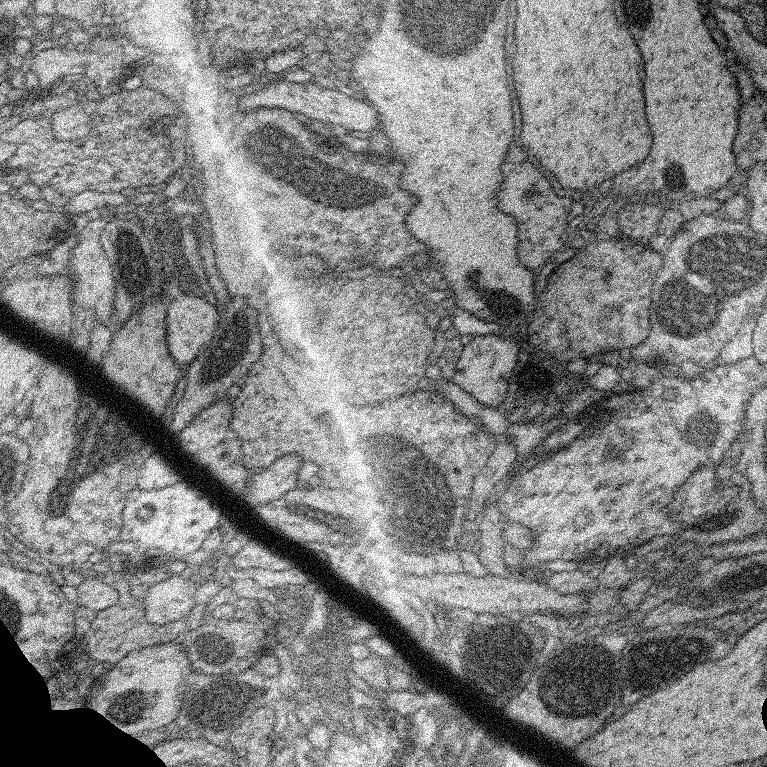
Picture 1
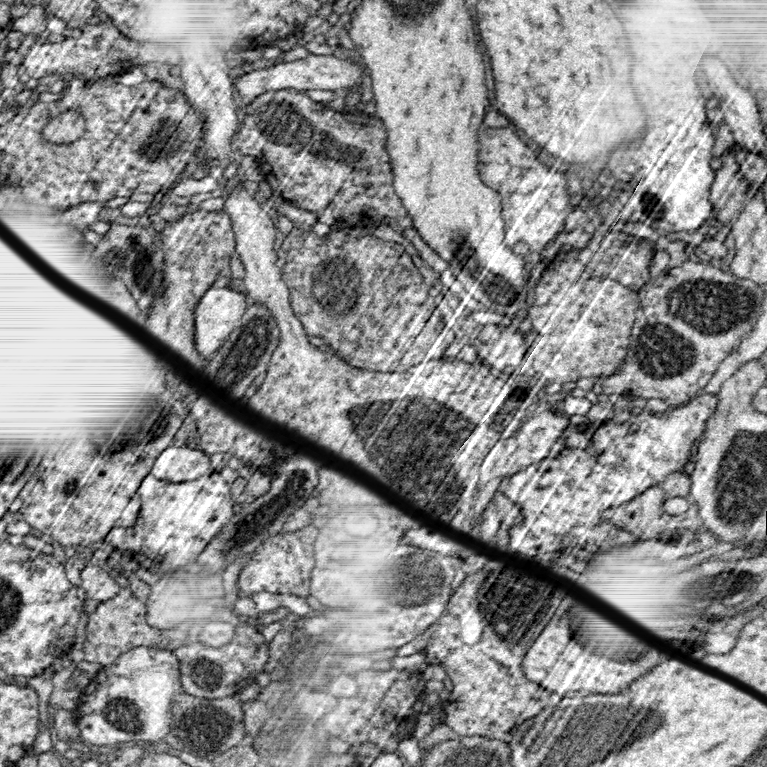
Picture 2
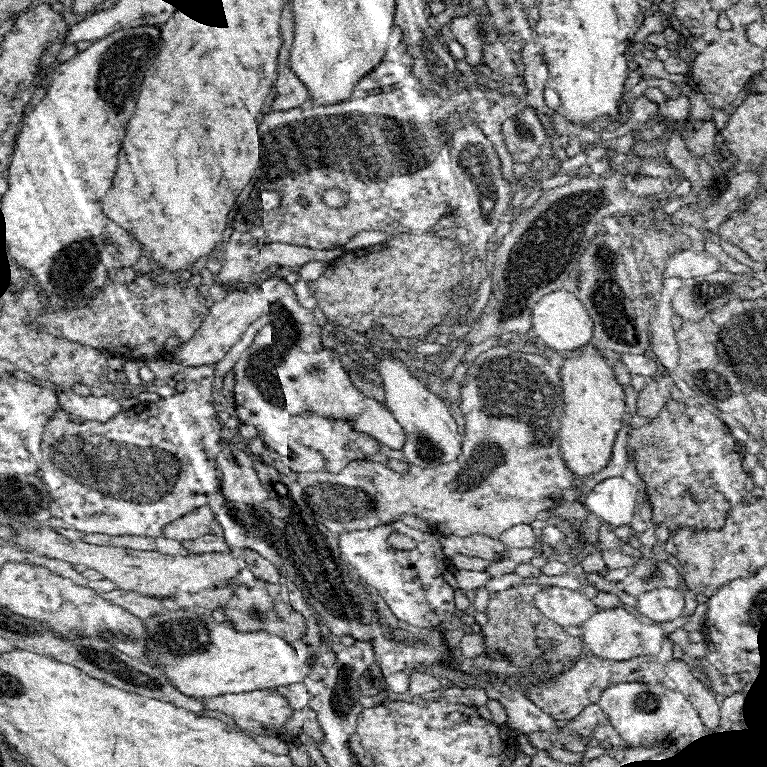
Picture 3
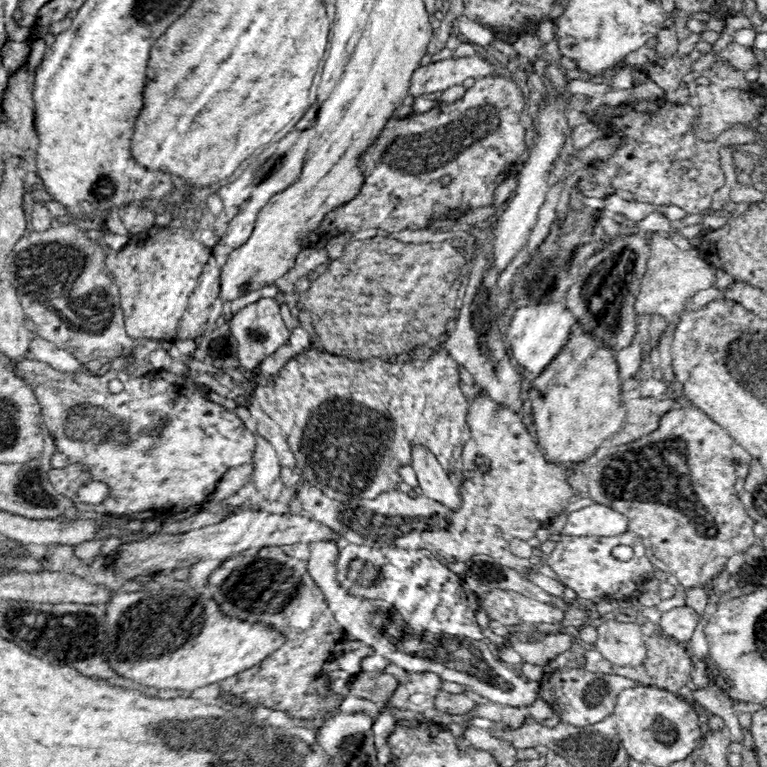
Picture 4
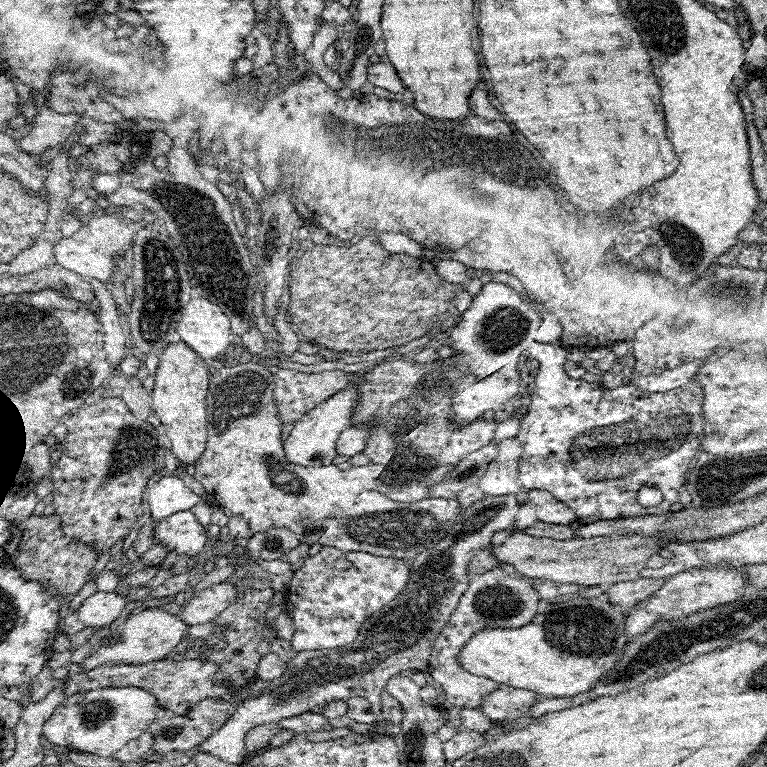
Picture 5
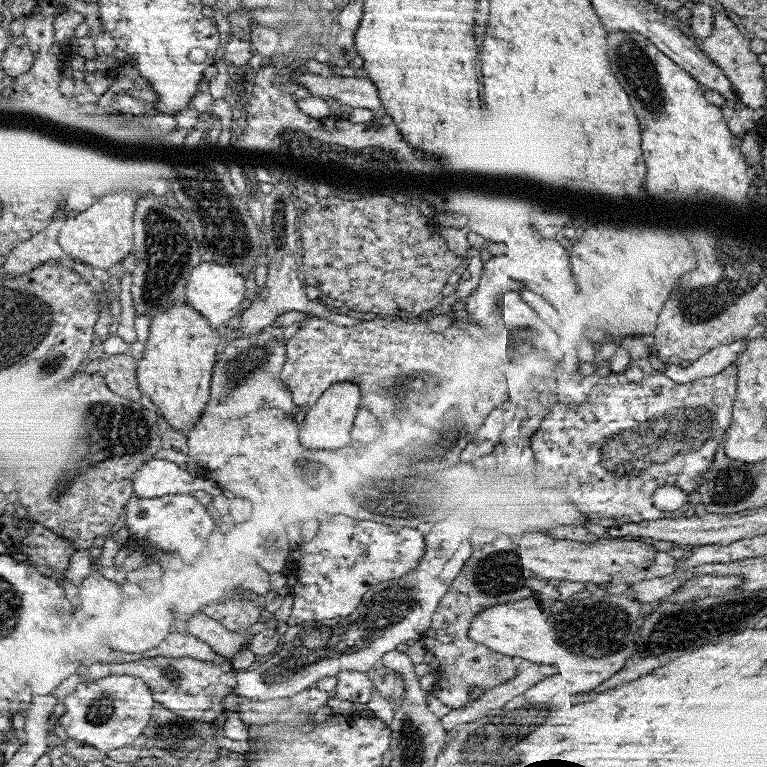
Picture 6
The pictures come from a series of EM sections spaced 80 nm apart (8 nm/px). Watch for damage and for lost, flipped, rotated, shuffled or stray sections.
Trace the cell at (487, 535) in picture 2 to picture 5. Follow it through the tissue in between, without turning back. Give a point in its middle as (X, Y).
(501, 476)

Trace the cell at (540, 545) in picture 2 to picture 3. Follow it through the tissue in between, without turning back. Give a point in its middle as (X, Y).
(155, 462)

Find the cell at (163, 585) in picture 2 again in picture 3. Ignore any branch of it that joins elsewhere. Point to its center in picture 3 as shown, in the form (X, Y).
(615, 634)

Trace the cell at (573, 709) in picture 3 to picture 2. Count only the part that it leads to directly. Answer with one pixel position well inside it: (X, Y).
(218, 672)

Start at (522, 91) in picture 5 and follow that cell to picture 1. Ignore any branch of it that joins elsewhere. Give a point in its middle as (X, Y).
(582, 96)

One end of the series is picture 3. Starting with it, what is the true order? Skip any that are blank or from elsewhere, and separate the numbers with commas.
3, 5, 6, 4, 1, 2

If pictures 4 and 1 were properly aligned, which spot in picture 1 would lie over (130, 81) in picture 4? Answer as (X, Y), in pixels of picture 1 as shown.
(658, 92)

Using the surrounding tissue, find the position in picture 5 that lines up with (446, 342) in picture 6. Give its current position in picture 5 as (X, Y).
(437, 367)

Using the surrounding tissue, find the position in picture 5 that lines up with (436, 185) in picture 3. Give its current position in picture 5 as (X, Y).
(330, 189)

